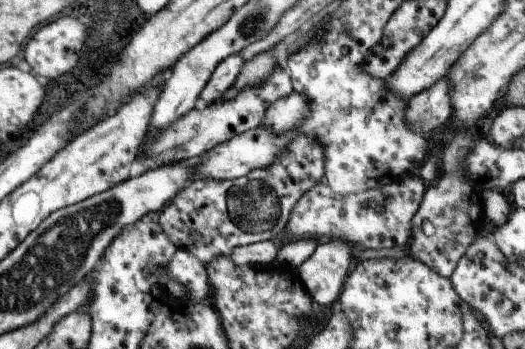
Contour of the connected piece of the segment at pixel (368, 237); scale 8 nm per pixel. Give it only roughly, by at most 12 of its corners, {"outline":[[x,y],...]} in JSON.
{"outline":[[323,181],[291,208],[293,240],[401,247],[426,183],[358,194]]}

